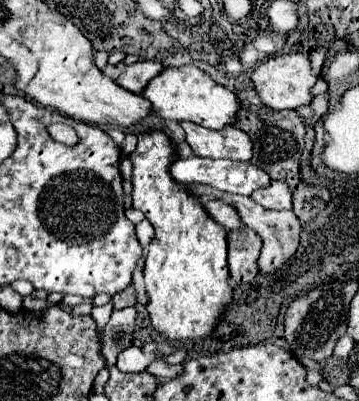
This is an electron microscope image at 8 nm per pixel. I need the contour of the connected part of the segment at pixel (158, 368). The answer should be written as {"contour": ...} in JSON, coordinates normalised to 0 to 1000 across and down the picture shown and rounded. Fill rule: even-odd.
{"contour":[[[437,898],[437,903],[426,903],[426,908],[415,913],[415,928],[421,928],[426,938],[437,938],[443,953],[460,953],[460,948],[476,948],[476,943],[504,938],[504,933],[510,933],[510,908],[499,908],[499,913],[471,913],[471,908],[460,908],[454,898]]]}

